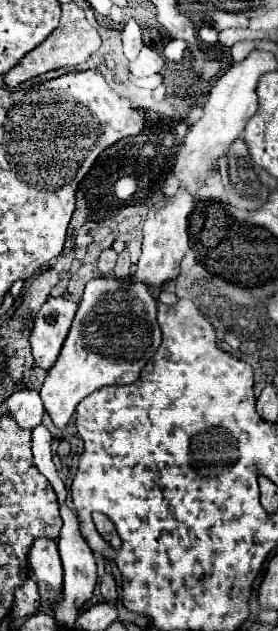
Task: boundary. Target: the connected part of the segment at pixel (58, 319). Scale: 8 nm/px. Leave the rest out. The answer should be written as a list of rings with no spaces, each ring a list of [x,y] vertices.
[[[49,297],[47,303],[37,311],[29,343],[35,363],[41,369],[51,369],[51,365],[55,363],[73,323],[75,311],[77,303],[65,297]]]

